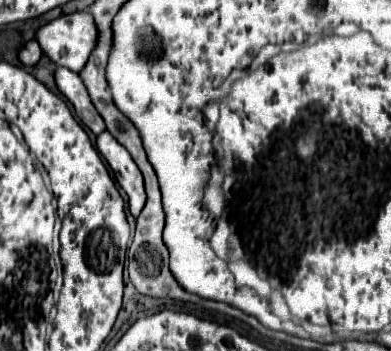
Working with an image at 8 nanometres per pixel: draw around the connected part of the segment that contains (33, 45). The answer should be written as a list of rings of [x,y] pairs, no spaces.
[[[31,40],[25,44],[25,48],[19,52],[19,60],[25,64],[25,66],[35,66],[43,56],[43,50],[39,46],[37,40]]]

